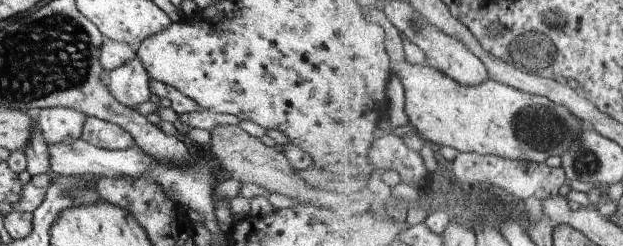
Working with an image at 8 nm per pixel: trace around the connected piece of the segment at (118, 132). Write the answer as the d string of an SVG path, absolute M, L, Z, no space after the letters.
M86 116L80 139L93 147L117 150L133 147L131 137L114 124L101 121L97 117Z

